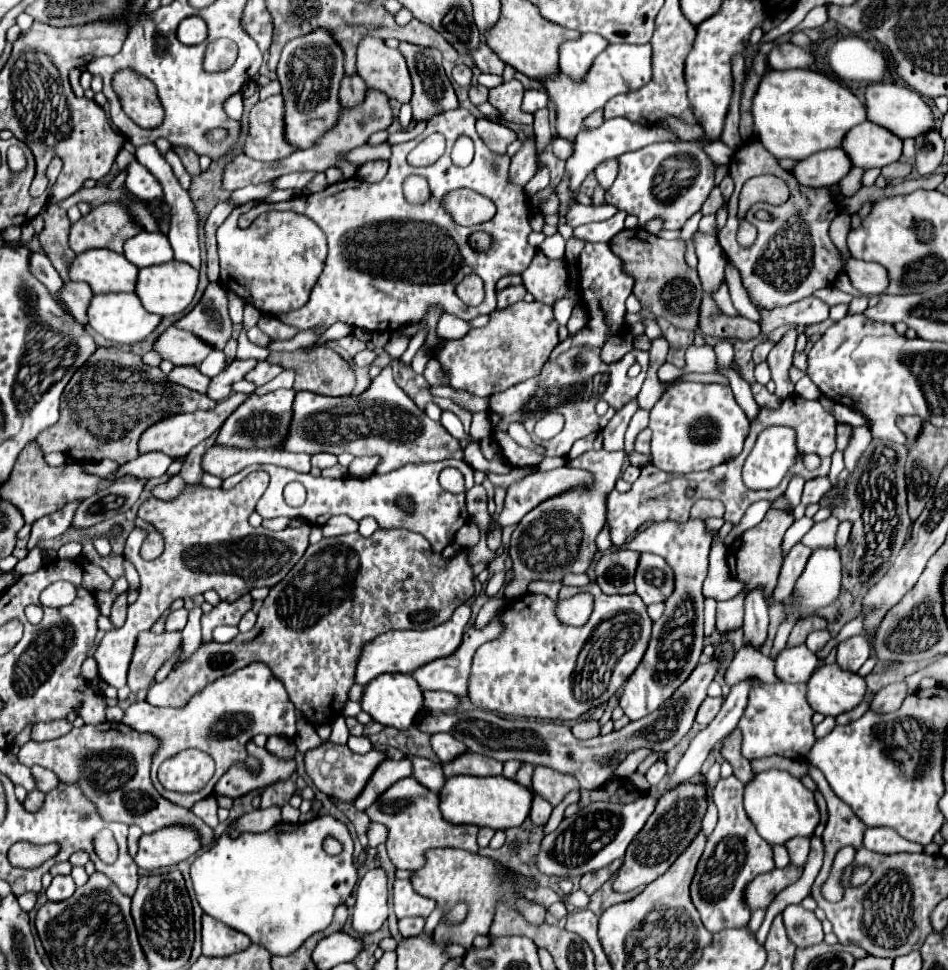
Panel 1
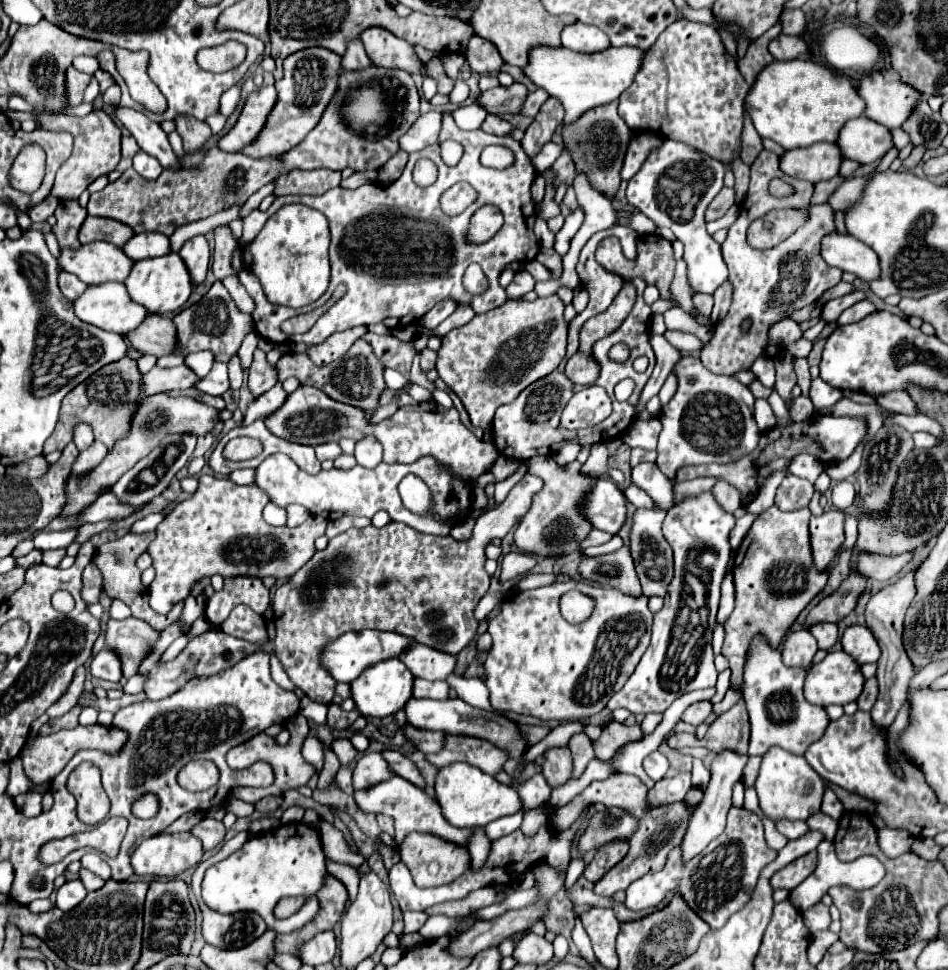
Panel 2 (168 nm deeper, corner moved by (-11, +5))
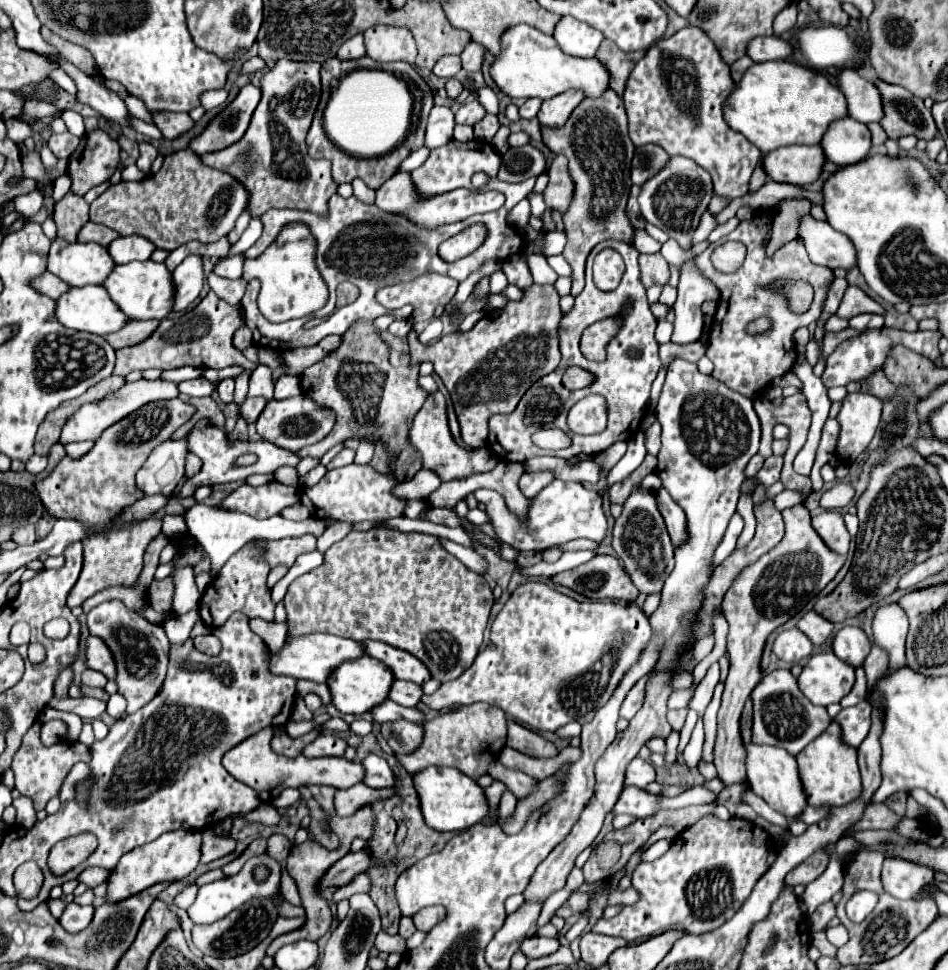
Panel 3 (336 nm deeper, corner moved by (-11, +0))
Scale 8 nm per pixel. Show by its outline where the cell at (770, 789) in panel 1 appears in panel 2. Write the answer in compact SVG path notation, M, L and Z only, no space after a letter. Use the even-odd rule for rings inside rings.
M771 747L763 755L759 777L755 781L755 789L759 795L759 805L769 819L773 819L773 821L779 821L779 819L807 821L807 817L811 817L813 813L819 813L825 783L807 765L807 761L803 757L793 755L781 747Z

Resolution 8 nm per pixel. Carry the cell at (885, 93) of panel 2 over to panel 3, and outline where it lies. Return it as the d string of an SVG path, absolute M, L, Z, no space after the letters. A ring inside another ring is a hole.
M845 68L839 76L837 86L847 98L847 108L849 116L855 118L857 122L871 124L871 122L881 122L883 118L883 108L881 108L881 92L877 86L869 80L865 80L857 70Z

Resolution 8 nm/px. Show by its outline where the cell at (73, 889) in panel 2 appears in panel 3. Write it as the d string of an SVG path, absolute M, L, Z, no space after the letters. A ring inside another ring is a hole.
M67 902L59 922L61 926L65 926L67 932L77 932L77 930L87 928L91 918L93 918L93 906L81 906L77 902Z

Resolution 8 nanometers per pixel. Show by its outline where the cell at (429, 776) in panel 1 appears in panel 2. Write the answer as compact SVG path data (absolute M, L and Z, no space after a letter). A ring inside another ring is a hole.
M391 749L381 751L381 755L383 755L383 759L387 761L391 773L395 773L397 777L407 779L409 783L413 783L413 785L417 785L417 787L425 787L425 781L423 781L423 777L421 777L421 773L417 771L417 767L415 767L405 755L401 755L401 753L397 753L397 751L391 751Z

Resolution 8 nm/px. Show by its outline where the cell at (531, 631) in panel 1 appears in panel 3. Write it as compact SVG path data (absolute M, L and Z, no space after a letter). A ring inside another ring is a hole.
M527 582L511 594L493 620L491 644L495 648L479 652L473 666L465 670L461 678L441 684L435 694L423 696L423 702L435 710L453 704L489 702L491 706L501 706L501 710L517 722L541 732L555 732L567 722L587 724L593 720L593 714L609 702L613 690L617 690L617 682L621 682L625 670L637 662L649 638L651 628L647 616L633 602L577 602L571 596L553 590L545 582Z

